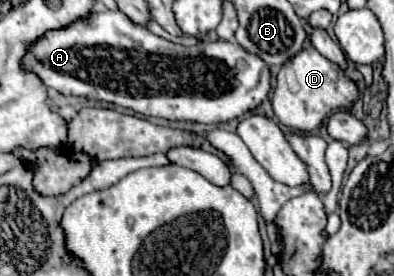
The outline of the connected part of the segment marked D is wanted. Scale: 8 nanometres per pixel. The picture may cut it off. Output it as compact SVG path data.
M312 46L300 50L278 72L278 84L272 96L274 118L280 126L294 134L312 134L324 126L326 116L334 108L350 106L358 98L356 84L330 60L326 60Z

